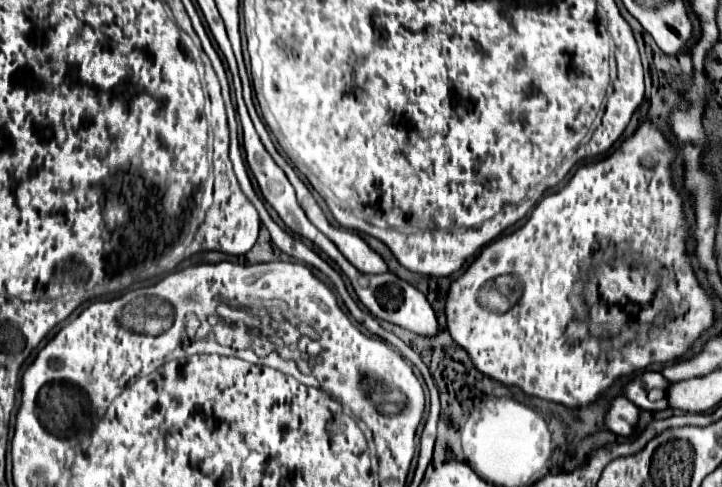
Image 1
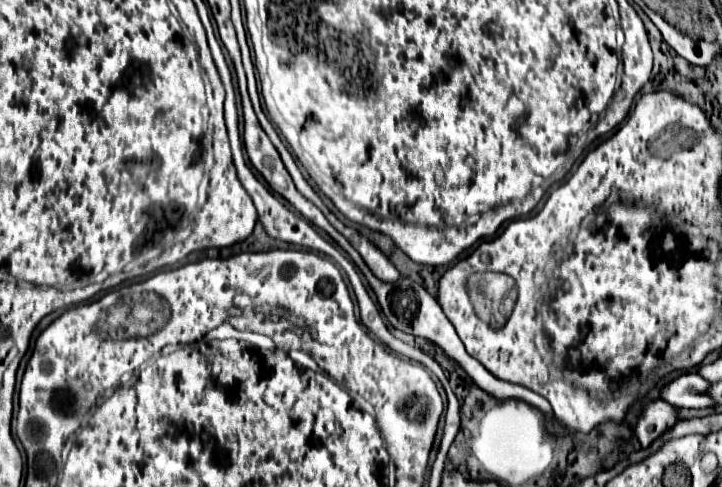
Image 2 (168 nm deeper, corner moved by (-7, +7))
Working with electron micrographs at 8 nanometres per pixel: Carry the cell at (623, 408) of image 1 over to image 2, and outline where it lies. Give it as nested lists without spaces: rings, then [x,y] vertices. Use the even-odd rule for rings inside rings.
[[[664,400],[650,402],[644,410],[644,414],[638,420],[636,426],[636,436],[642,444],[642,448],[648,448],[662,432],[670,430],[678,422],[678,408],[670,406]]]

